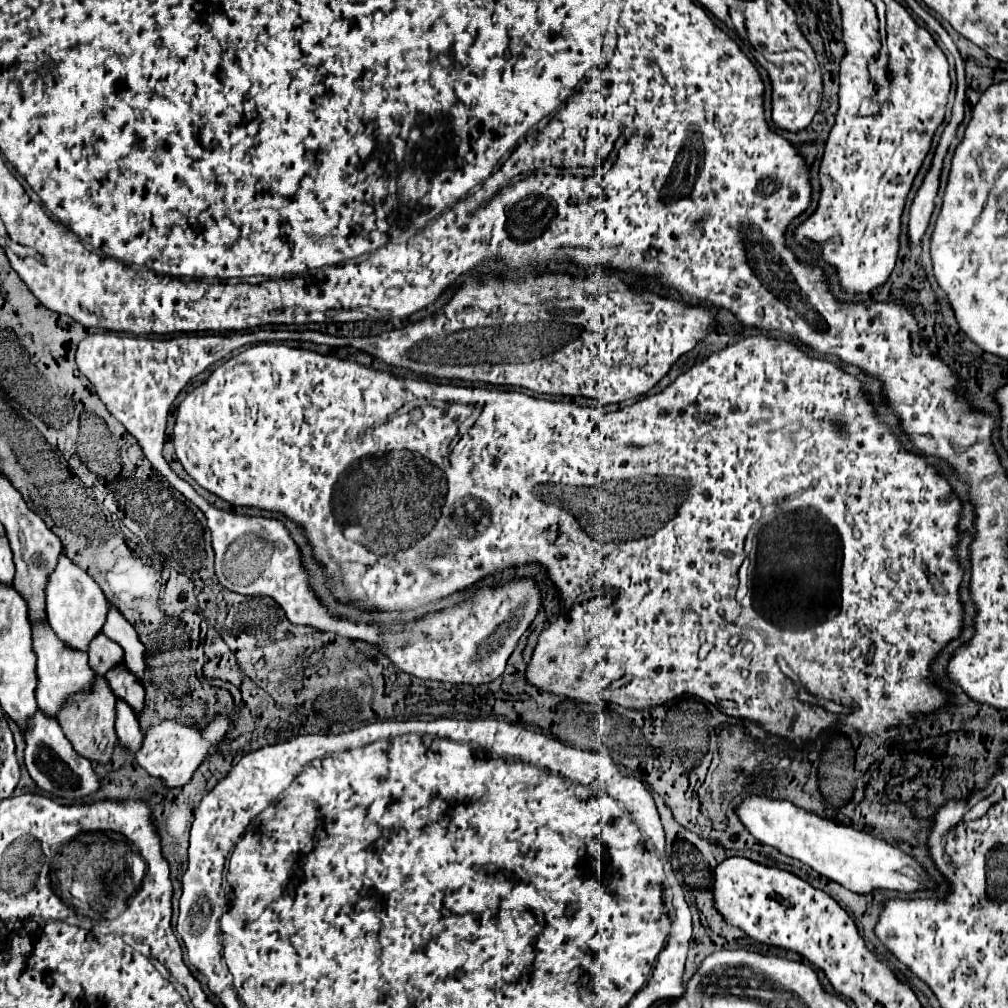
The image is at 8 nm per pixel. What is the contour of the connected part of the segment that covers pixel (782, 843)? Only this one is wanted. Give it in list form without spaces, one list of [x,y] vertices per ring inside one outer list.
[[[750,795],[742,799],[734,813],[744,827],[764,845],[776,847],[780,853],[810,865],[820,875],[844,885],[854,893],[868,893],[872,889],[896,889],[912,893],[926,887],[926,871],[904,851],[868,833],[856,831],[848,825],[838,825],[816,813],[802,811],[802,807],[784,799],[766,799],[764,795]]]

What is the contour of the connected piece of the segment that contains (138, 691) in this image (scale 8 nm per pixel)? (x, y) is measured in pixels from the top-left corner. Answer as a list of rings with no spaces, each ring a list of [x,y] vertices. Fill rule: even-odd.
[[[122,663],[122,667],[114,667],[114,671],[108,671],[106,679],[108,679],[114,695],[128,701],[138,715],[144,707],[144,687],[136,679],[136,675]]]

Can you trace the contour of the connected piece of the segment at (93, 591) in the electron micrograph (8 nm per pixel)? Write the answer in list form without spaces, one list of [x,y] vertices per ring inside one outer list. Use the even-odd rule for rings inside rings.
[[[60,555],[58,563],[56,563],[54,571],[50,573],[50,579],[44,587],[44,595],[46,595],[46,617],[50,619],[54,633],[62,641],[66,641],[70,647],[86,651],[88,643],[104,627],[106,611],[108,611],[106,609],[108,601],[102,593],[102,589],[98,587],[98,583],[86,571],[82,571],[76,563],[70,563],[70,559],[66,555]]]

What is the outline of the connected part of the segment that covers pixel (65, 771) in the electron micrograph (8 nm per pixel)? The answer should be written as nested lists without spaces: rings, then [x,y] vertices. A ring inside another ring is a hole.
[[[36,711],[34,719],[28,719],[24,741],[26,741],[26,749],[24,749],[26,769],[42,791],[50,795],[58,795],[66,801],[80,801],[82,797],[94,793],[100,787],[90,761],[74,751],[72,743],[66,739],[60,725],[54,723],[54,719],[46,719],[42,711]]]

